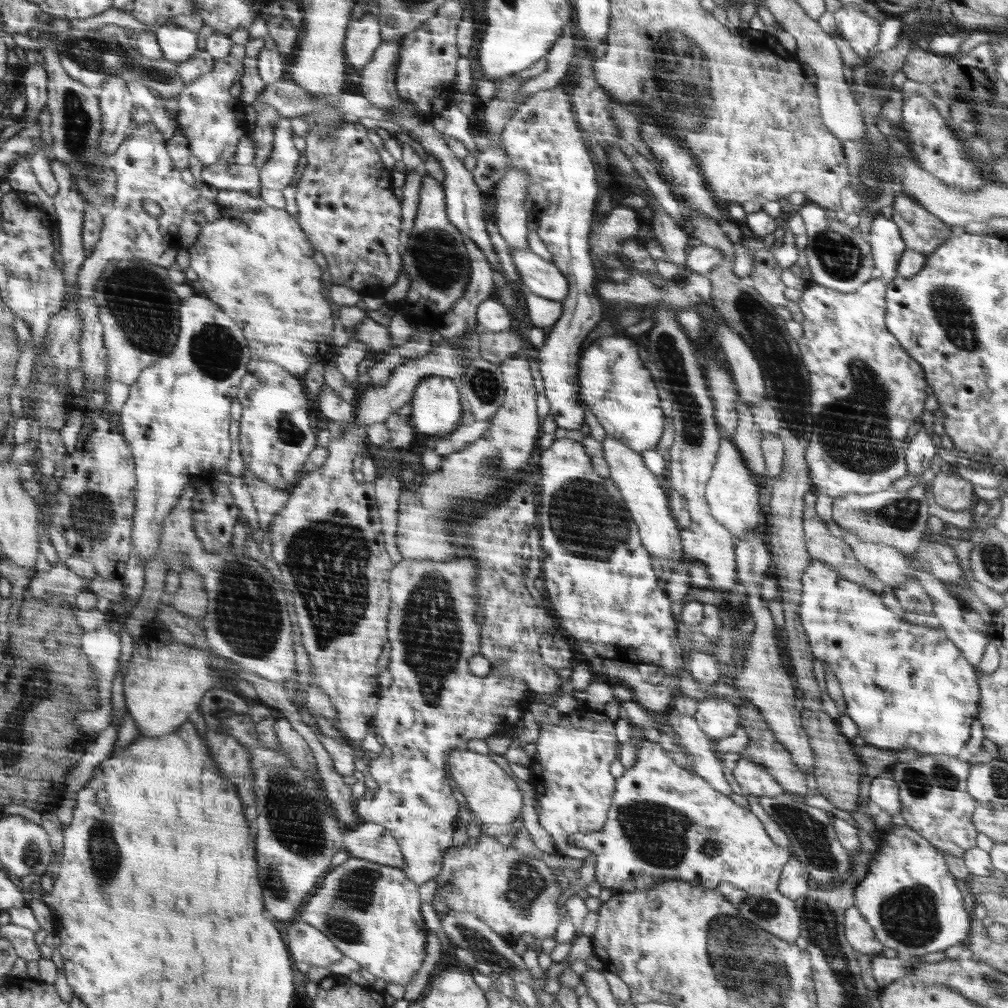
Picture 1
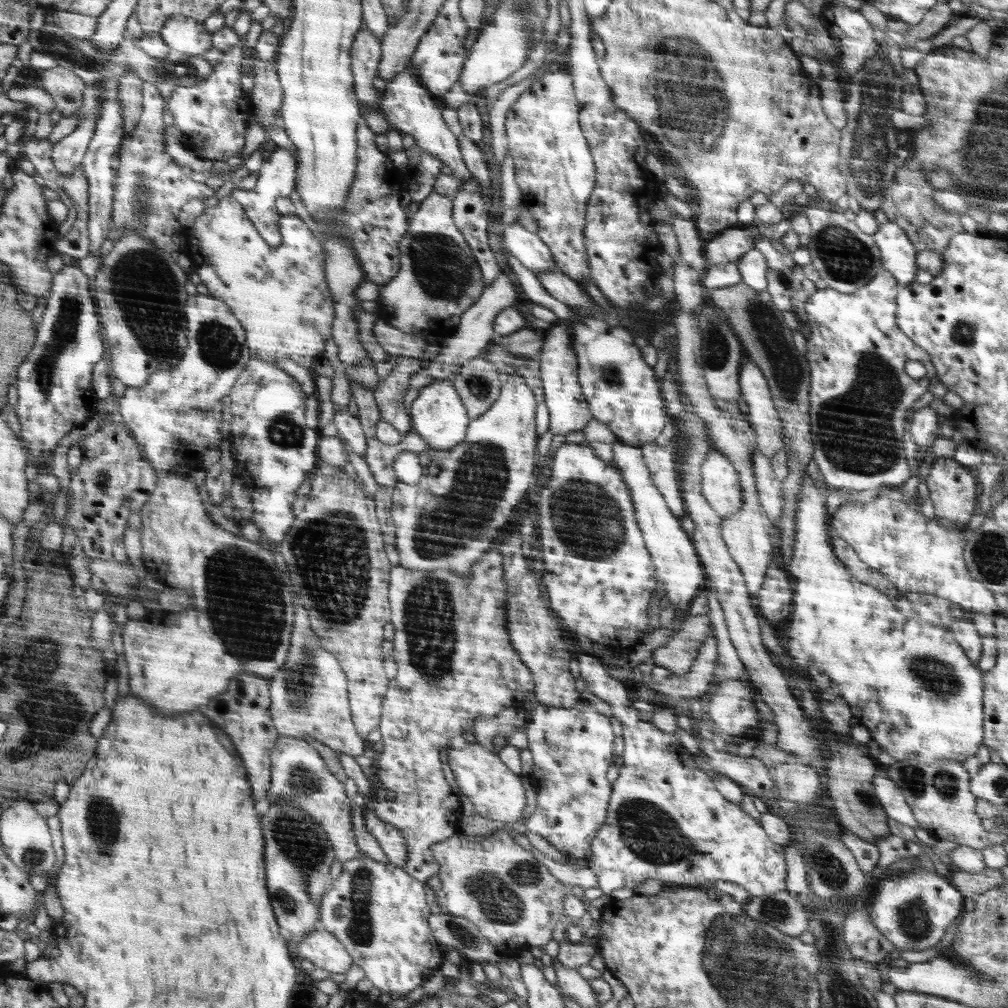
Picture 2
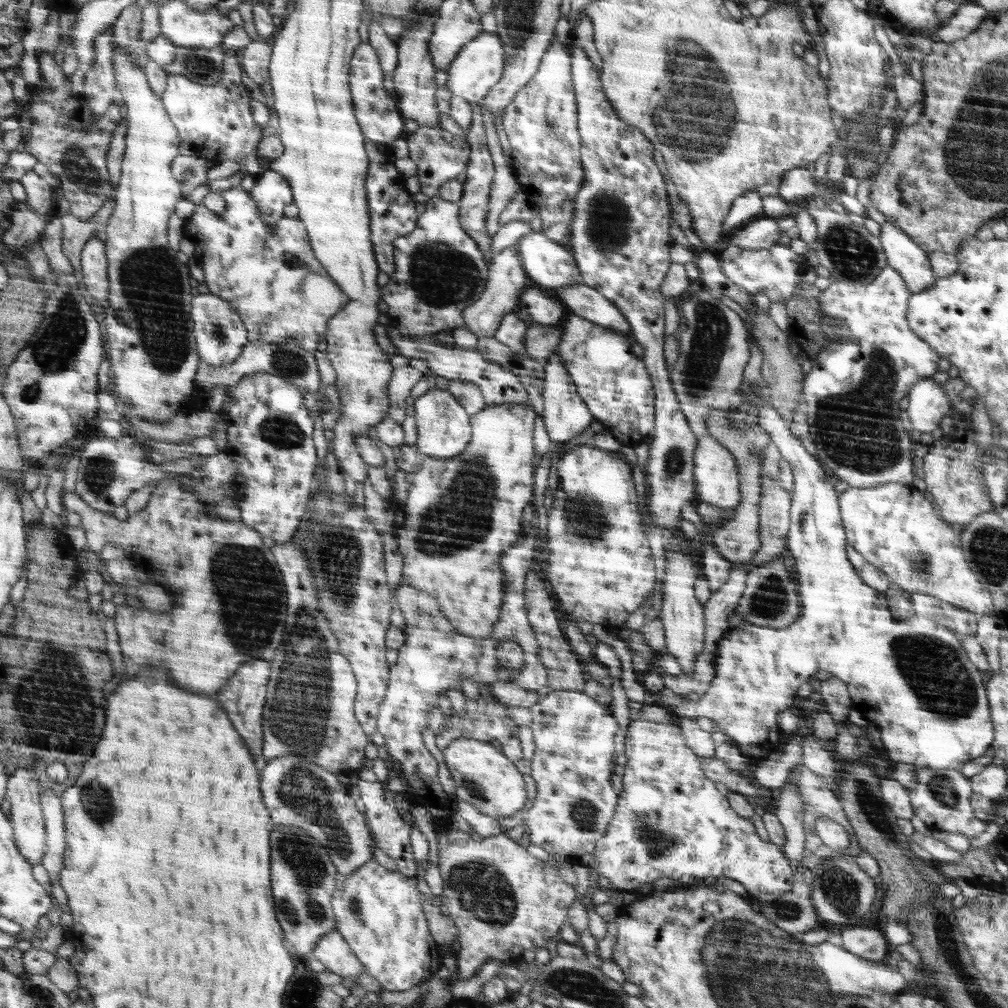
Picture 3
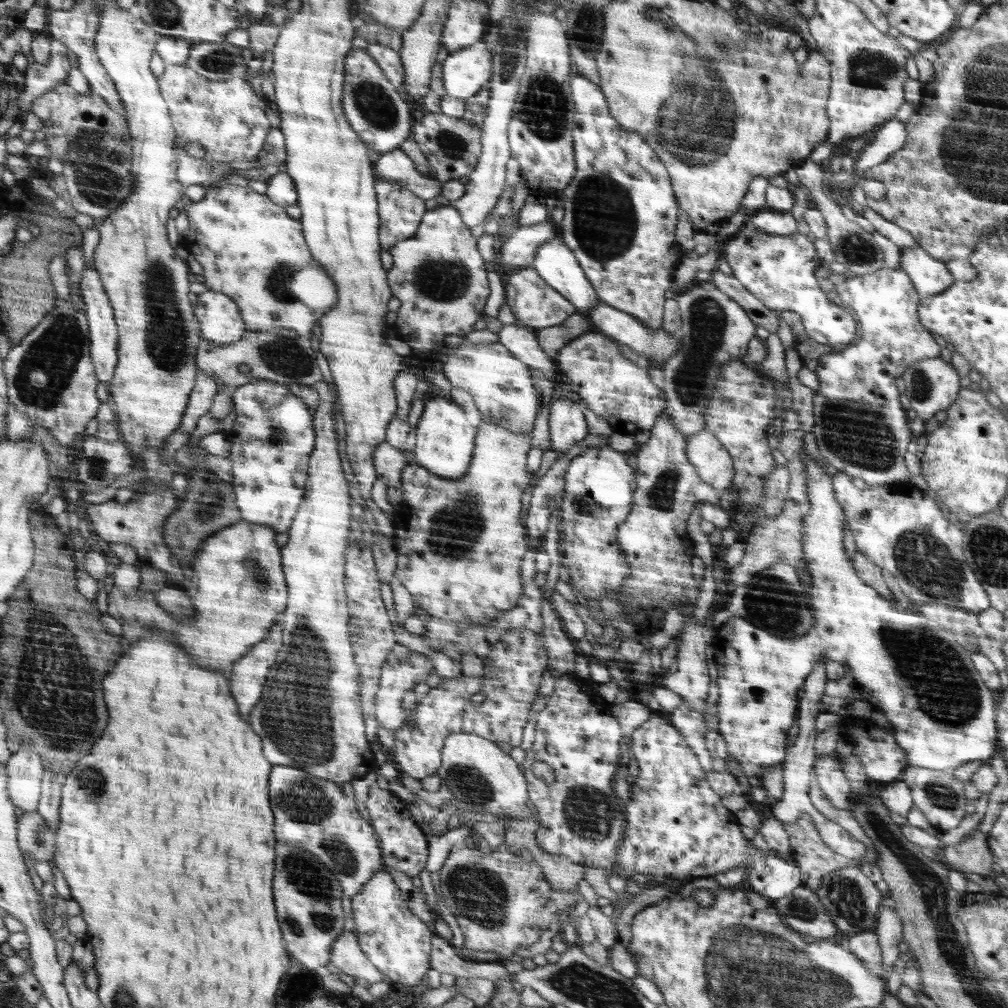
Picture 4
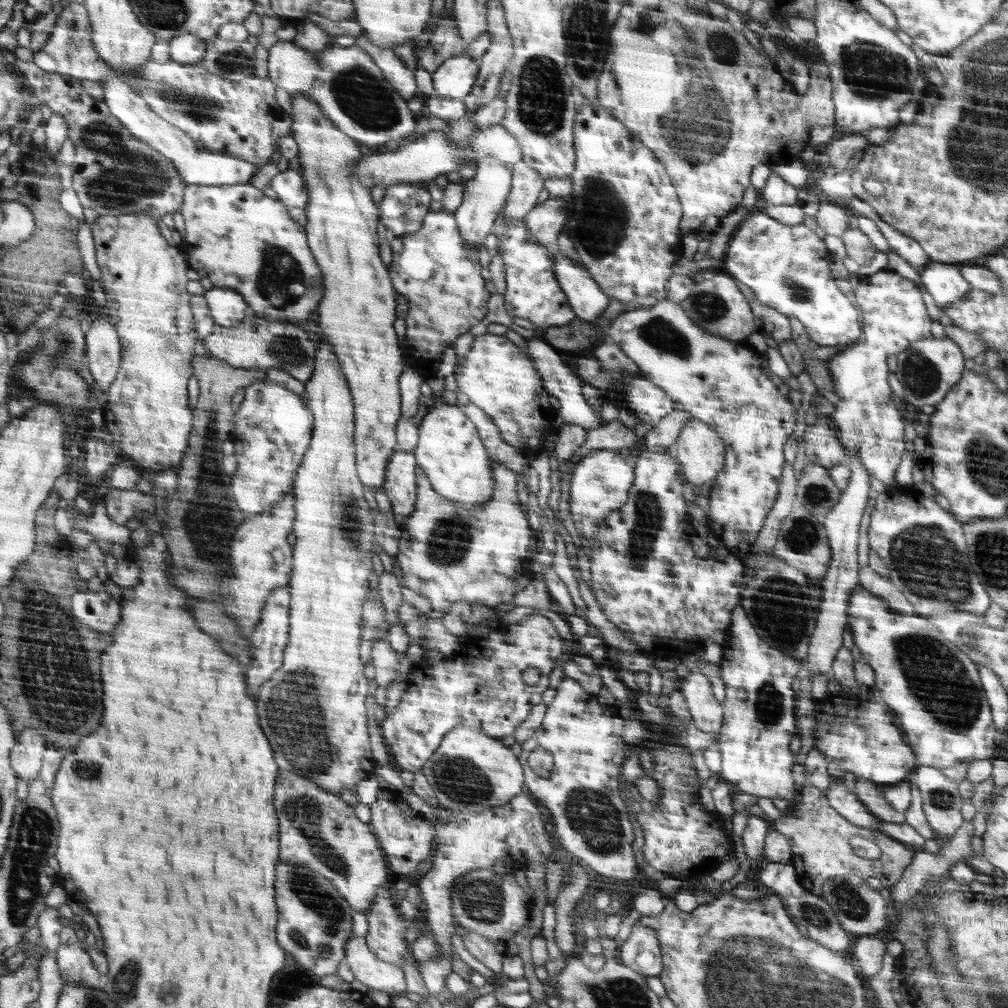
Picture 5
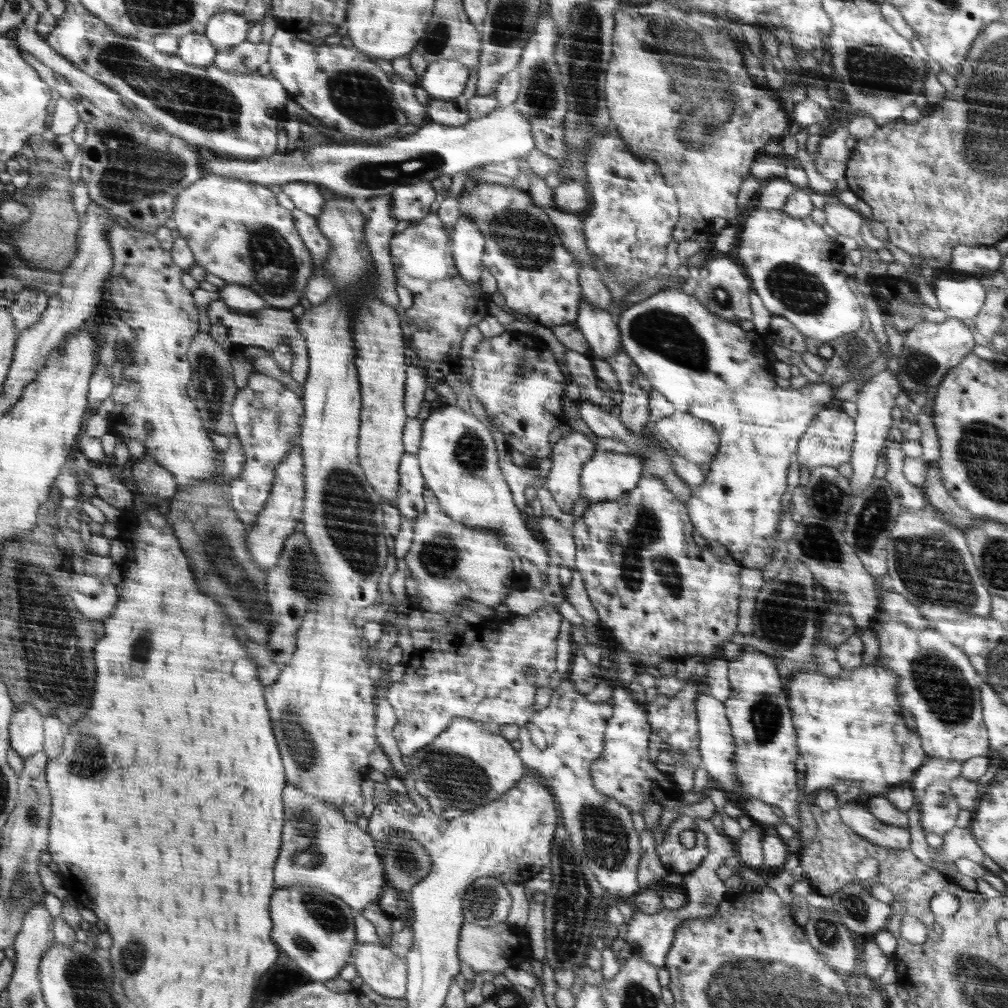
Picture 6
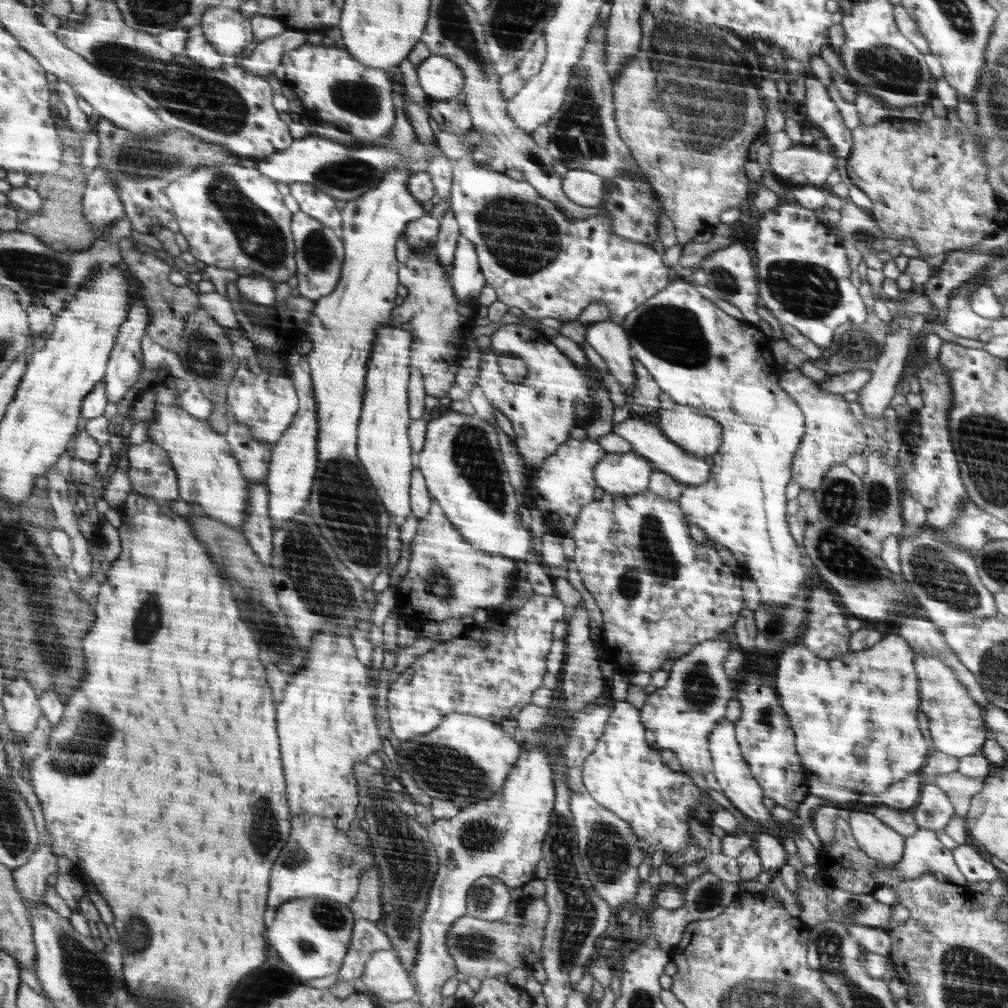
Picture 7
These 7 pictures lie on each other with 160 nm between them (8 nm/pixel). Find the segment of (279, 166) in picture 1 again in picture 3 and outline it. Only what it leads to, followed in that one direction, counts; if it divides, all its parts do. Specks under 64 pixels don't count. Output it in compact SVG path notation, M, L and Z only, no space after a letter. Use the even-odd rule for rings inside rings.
M269 169L256 177L249 192L259 212L263 213L264 223L272 227L283 218L284 207L294 199L288 179Z

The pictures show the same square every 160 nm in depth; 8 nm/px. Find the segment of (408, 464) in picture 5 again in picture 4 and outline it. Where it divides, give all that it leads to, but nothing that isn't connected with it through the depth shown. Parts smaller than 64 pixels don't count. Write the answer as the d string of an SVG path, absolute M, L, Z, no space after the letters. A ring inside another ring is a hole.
M384 441L376 445L372 456L377 480L401 488L402 469L408 465L403 451Z

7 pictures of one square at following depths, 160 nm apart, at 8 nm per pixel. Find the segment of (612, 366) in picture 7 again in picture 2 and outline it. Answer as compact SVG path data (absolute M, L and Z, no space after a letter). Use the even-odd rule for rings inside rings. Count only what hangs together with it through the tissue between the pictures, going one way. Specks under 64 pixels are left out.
M517 221L510 224L510 228L505 228L504 246L509 254L534 274L558 270L556 261L552 259L552 250L548 249L536 233L528 232Z

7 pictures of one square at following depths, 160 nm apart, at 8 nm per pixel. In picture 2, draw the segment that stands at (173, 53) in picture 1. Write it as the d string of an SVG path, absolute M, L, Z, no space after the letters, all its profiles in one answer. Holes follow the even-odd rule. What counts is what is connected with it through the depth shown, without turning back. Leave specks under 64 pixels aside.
M182 14L171 16L159 36L171 49L178 49L180 53L204 54L214 46L212 34L205 30L203 21Z

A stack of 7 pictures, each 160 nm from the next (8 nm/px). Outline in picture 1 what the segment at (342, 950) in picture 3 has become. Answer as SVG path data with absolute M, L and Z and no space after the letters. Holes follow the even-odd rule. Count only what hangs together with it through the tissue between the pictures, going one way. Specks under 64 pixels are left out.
M302 920L290 921L286 930L288 948L297 962L317 967L330 967L342 960L343 952L319 929Z

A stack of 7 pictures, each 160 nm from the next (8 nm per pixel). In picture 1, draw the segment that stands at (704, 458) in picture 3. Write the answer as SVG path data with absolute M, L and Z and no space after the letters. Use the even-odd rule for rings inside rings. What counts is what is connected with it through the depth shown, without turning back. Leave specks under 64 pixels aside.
M722 435L717 457L705 486L705 499L709 505L711 515L722 523L722 526L727 528L734 538L744 534L750 528L756 528L758 526L758 514L760 514L758 486L754 490L752 474L746 468L745 460L742 460L742 457L736 444Z

